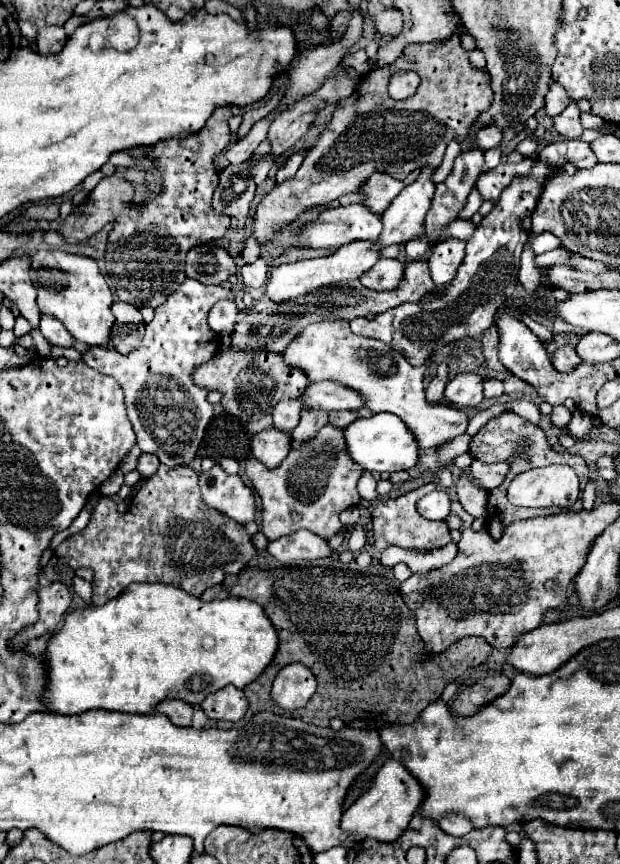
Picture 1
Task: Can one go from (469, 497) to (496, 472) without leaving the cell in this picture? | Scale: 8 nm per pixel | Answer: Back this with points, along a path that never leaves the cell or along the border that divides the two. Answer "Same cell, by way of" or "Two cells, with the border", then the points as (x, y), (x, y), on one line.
Two cells, with the border (467, 474), (475, 483), (477, 483), (478, 486), (484, 487), (488, 491)

